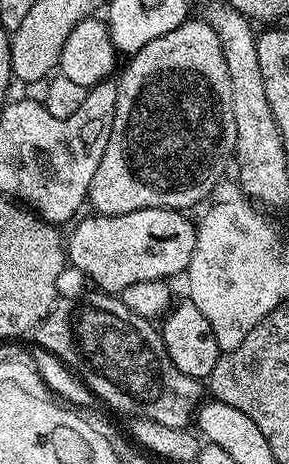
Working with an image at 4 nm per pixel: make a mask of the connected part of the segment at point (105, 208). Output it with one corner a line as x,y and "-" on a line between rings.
190,17
180,23
171,33
163,33
163,37
155,37
143,49
139,49
128,60
129,63
117,83
117,100
115,101
115,125
111,125
111,141
107,141
107,149
103,149
103,161
99,161
99,169
95,169
95,177
91,177
88,206
98,215
122,215
148,207
166,207
172,211
184,212
187,208
201,203
213,191
213,186
221,179
225,170
230,170
231,160
237,149
235,137
235,108
231,105
231,76
227,73
227,57
223,57
223,45
219,45
219,33
211,29
204,19

